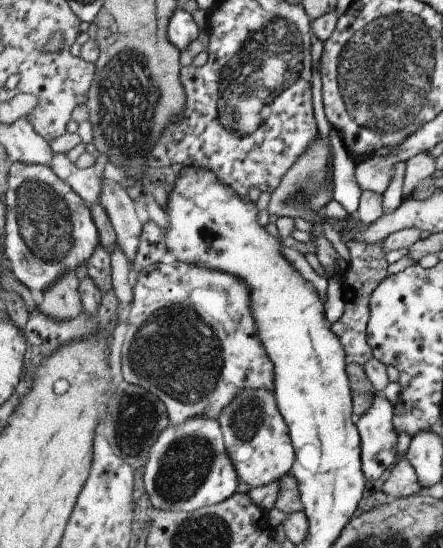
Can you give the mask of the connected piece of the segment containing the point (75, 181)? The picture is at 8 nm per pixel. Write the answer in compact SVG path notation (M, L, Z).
M66 153L54 155L51 167L62 180L65 180L89 205L100 203L102 192L102 177L105 163L110 159L104 154L95 154L95 162L92 166L78 169L71 162Z

